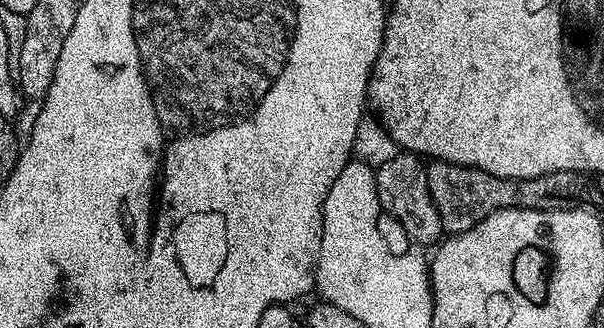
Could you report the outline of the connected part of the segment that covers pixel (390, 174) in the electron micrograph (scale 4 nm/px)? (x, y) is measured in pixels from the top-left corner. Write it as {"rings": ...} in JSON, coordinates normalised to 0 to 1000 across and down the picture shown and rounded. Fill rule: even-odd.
{"rings":[[[659,460],[654,485],[623,506],[624,591],[632,640],[639,652],[656,655],[672,710],[684,732],[692,735],[697,747],[717,753],[732,732],[733,701],[727,643],[720,643],[720,619],[714,607],[714,582],[707,570],[704,518],[705,506],[692,470]]]}

